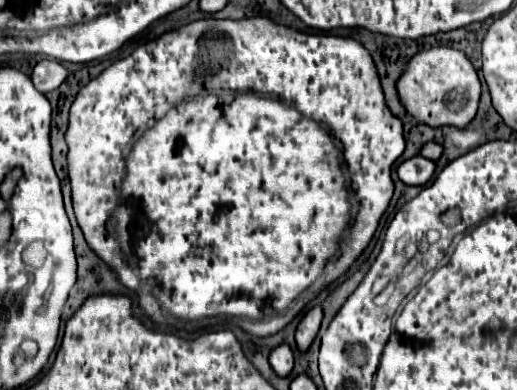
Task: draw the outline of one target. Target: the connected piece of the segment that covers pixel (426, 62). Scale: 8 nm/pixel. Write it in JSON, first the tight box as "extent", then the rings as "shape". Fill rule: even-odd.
{"extent":[398,46,480,128],"shape":[[[438,46],[422,50],[416,54],[416,58],[412,58],[412,62],[408,62],[408,68],[398,80],[398,96],[408,114],[412,114],[418,122],[424,122],[428,126],[464,128],[476,116],[480,80],[464,52],[448,46]]]}

